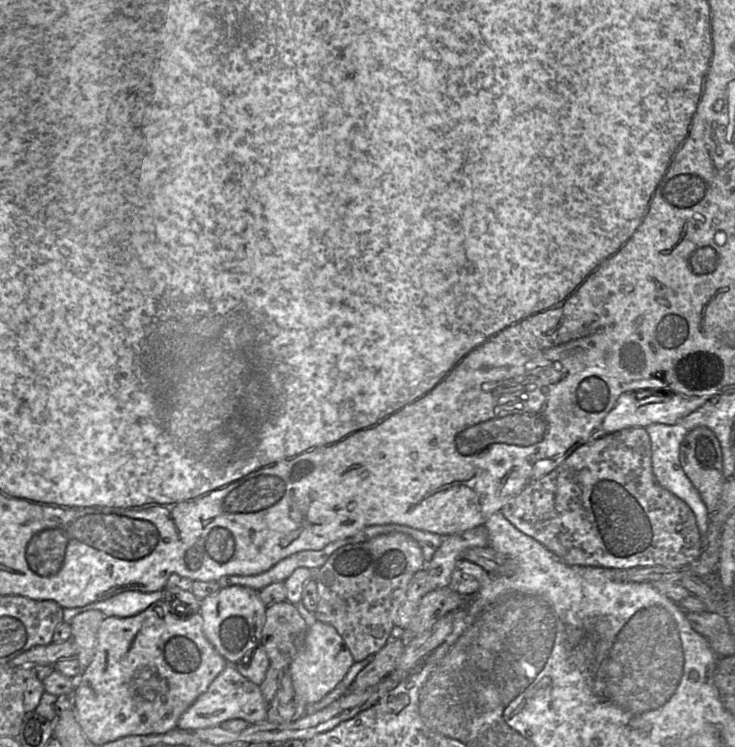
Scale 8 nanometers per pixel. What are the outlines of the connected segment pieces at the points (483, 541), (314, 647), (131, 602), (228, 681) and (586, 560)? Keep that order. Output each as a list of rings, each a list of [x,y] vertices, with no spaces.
[[[484,525],[445,536],[432,559],[426,562],[425,569],[430,577],[431,589],[448,587],[456,563],[467,549],[487,546],[488,532]]]
[[[317,620],[308,627],[304,647],[290,663],[287,671],[297,696],[309,705],[319,702],[330,693],[345,677],[354,662],[348,646],[337,630]]]
[[[125,591],[116,594],[108,599],[97,601],[85,606],[63,609],[63,622],[69,623],[79,613],[88,610],[98,610],[104,616],[125,618],[134,616],[145,610],[148,606],[161,600],[161,592],[139,592]]]
[[[228,665],[212,681],[207,690],[180,716],[177,727],[193,731],[200,728],[219,726],[231,719],[243,719],[249,724],[266,720],[268,703],[264,700],[260,685],[239,674],[233,665]]]
[[[644,427],[625,428],[578,447],[562,464],[550,473],[530,483],[519,493],[512,496],[500,510],[505,518],[518,530],[532,537],[566,564],[572,566],[614,569],[630,569],[658,565],[686,566],[693,564],[704,548],[704,537],[698,530],[696,518],[691,508],[683,500],[660,486],[653,475],[651,464],[651,443],[649,435]]]

